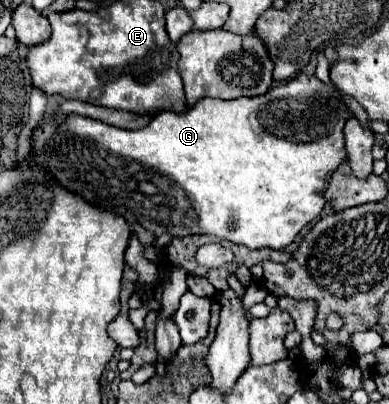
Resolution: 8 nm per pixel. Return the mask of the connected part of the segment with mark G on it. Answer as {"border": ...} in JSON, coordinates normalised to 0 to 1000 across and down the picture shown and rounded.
{"border":[[[766,183],[761,193],[740,198],[735,208],[715,208],[699,213],[679,238],[658,238],[658,243],[607,243],[607,248],[555,248],[555,243],[524,243],[509,248],[494,267],[483,267],[478,282],[442,282],[442,277],[416,277],[401,282],[401,297],[391,297],[391,307],[380,307],[365,322],[308,322],[293,317],[283,307],[237,297],[237,292],[216,292],[216,287],[175,287],[170,302],[159,302],[154,312],[139,307],[129,292],[113,297],[108,312],[98,312],[87,322],[82,337],[82,381],[77,396],[103,401],[108,411],[118,411],[134,436],[175,470],[195,475],[201,485],[211,485],[216,495],[226,495],[231,505],[283,520],[293,530],[308,530],[314,540],[324,540],[329,554],[360,554],[375,569],[396,574],[401,584],[432,574],[442,584],[494,584],[494,579],[550,579],[560,589],[591,594],[602,604],[622,604],[638,614],[704,614],[704,619],[725,619],[740,604],[756,599],[756,589],[766,584],[766,574],[802,550],[812,535],[823,535],[838,490],[838,460],[843,446],[853,441],[853,426],[895,396],[895,376],[884,366],[884,307],[895,292],[905,292],[905,272],[895,267],[895,257],[884,252],[884,243],[874,238],[869,223],[859,223],[859,213],[833,208],[828,198],[817,198],[812,188],[792,188],[792,183]]]}

